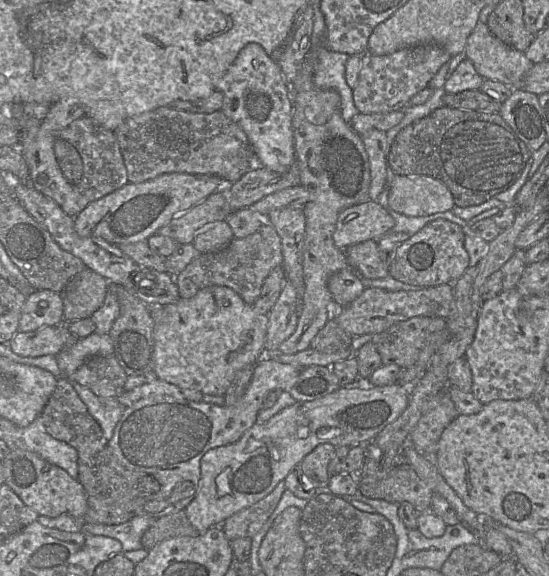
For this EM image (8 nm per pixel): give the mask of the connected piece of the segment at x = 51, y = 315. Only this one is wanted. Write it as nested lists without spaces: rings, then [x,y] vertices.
[[[48,289],[32,293],[25,303],[19,321],[19,331],[35,331],[64,321],[62,294]]]

